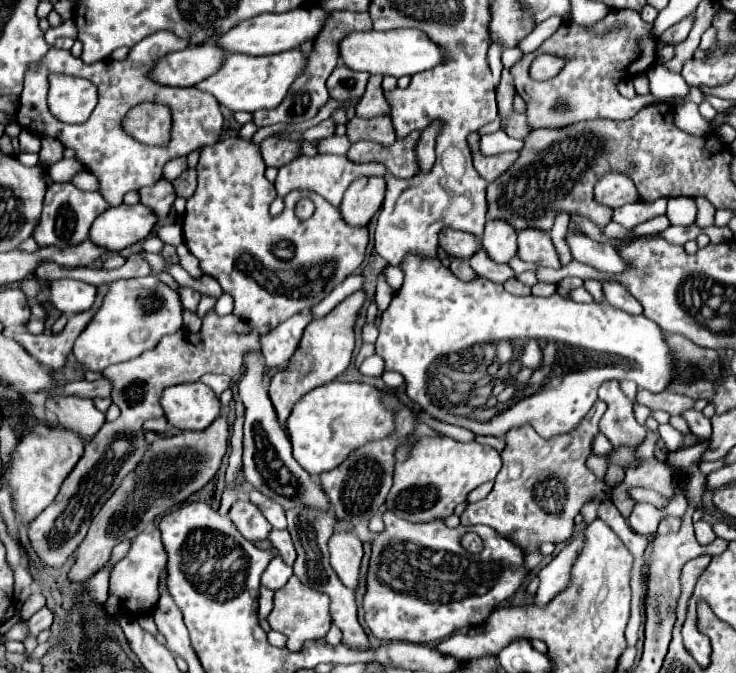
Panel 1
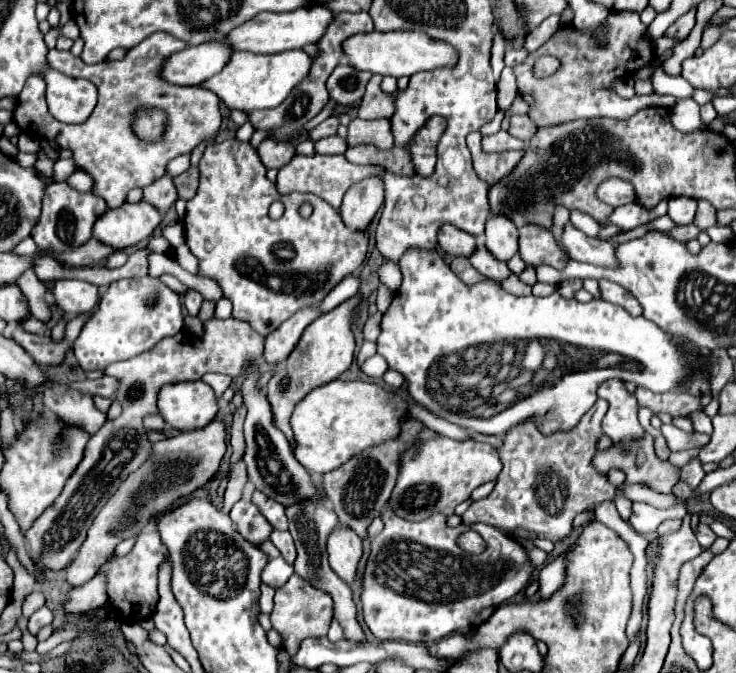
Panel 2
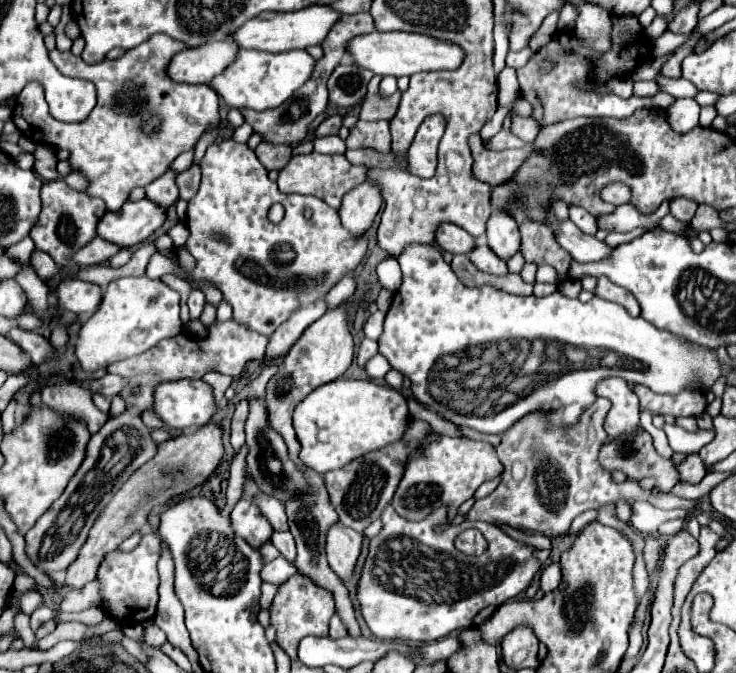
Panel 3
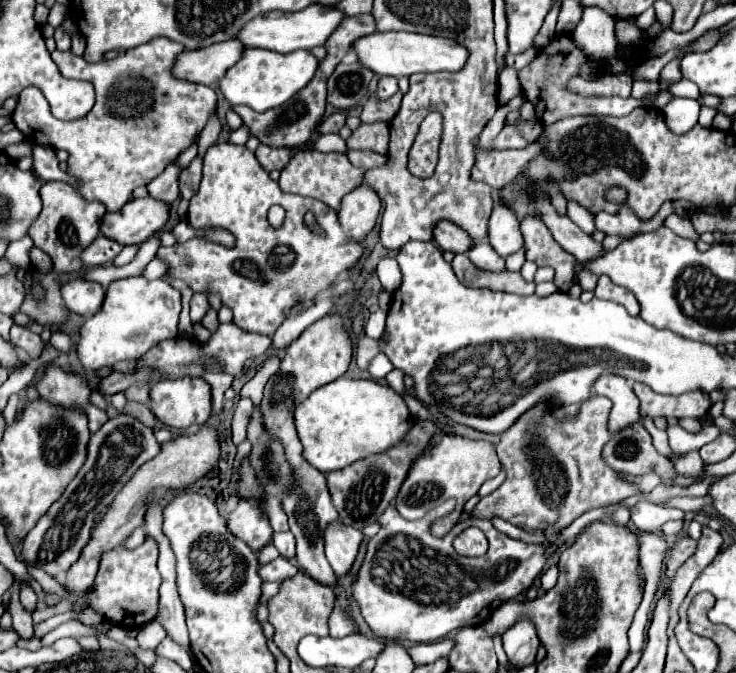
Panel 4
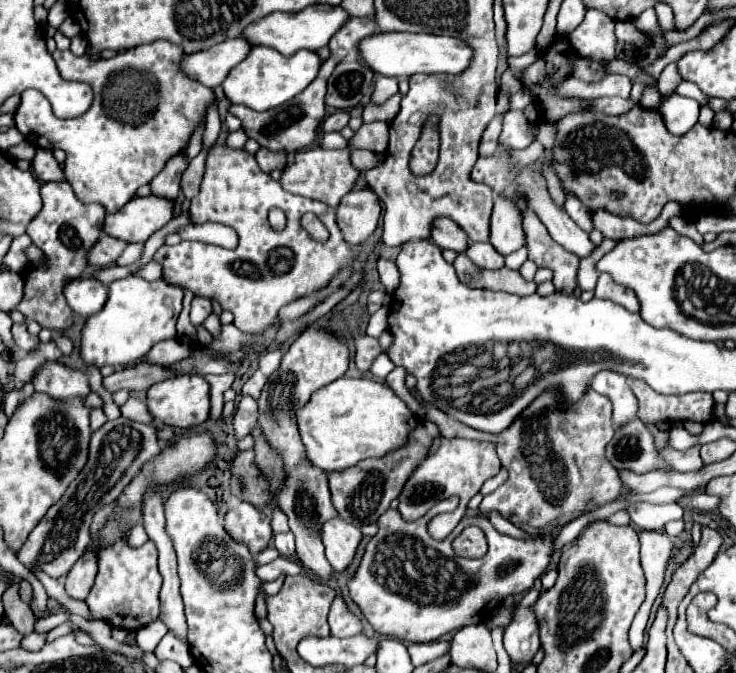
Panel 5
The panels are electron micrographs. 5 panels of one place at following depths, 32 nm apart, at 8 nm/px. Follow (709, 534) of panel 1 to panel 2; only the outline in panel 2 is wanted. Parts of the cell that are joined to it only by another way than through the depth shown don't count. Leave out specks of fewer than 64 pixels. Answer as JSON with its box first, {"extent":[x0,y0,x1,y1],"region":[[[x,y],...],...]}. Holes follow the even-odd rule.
{"extent":[696,522,717,552],"region":[[[700,522],[698,528],[696,528],[696,538],[698,538],[700,546],[704,546],[704,550],[708,552],[708,546],[717,539],[717,536],[712,530],[710,530],[708,524],[702,524],[702,522]]]}

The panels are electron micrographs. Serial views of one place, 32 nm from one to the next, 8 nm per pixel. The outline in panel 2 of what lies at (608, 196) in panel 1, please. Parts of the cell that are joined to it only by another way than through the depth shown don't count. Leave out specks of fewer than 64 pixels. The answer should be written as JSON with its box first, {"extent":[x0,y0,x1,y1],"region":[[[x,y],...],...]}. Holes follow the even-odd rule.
{"extent":[596,178,636,208],"region":[[[608,178],[608,180],[604,180],[598,186],[596,194],[598,194],[598,200],[610,204],[612,208],[636,200],[634,186],[628,180],[624,180],[624,178]]]}

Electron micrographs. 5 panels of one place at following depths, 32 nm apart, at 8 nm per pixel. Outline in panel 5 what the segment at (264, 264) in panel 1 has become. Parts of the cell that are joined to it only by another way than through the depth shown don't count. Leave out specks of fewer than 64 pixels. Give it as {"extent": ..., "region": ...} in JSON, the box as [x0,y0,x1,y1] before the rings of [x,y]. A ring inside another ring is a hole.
{"extent":[154,144,360,334],"region":[[[226,144],[208,150],[202,186],[190,204],[190,220],[192,224],[216,222],[230,226],[238,234],[238,246],[234,250],[202,242],[162,246],[154,254],[154,260],[164,266],[164,280],[182,284],[198,296],[216,298],[224,310],[234,314],[236,328],[252,334],[274,328],[280,322],[280,308],[322,290],[360,254],[356,246],[350,246],[344,240],[342,230],[336,224],[334,208],[328,208],[318,200],[284,192],[280,182],[260,170],[254,154]],[[272,206],[286,212],[286,228],[280,232],[272,230],[268,224],[268,210]],[[306,212],[314,212],[324,222],[330,232],[328,240],[314,240],[302,228],[300,218]]]}

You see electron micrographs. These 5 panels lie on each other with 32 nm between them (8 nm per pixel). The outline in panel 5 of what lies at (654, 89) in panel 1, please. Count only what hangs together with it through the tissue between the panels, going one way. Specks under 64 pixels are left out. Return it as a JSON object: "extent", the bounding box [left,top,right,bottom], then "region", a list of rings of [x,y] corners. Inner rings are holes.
{"extent":[674,80,708,106],"region":[[[682,80],[682,82],[674,88],[674,94],[694,98],[694,100],[698,100],[702,106],[706,106],[706,100],[708,100],[708,96],[706,96],[706,94],[702,94],[702,92],[700,92],[700,88],[696,88],[696,84],[686,82],[686,80]]]}

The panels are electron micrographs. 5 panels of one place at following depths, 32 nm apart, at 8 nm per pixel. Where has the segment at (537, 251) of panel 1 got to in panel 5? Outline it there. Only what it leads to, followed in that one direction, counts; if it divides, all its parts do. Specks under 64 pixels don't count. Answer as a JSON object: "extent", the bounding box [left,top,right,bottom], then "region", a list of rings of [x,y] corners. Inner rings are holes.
{"extent":[524,212,578,294],"region":[[[524,212],[524,234],[526,234],[526,248],[528,248],[528,260],[536,262],[536,266],[546,266],[554,270],[554,286],[562,294],[572,294],[576,288],[576,272],[578,272],[578,256],[572,256],[568,250],[564,250],[560,244],[552,240],[540,218],[532,212]]]}

